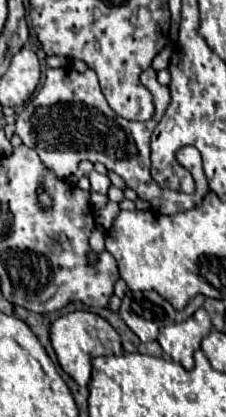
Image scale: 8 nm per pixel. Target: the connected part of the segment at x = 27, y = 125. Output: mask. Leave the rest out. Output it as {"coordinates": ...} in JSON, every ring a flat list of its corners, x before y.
{"coordinates":[[48,68,44,86,16,118,16,134,22,138,26,146,36,150,42,164,58,180,70,178,70,174,76,172,78,162,82,160,102,162,108,170,120,174,124,182,136,190,138,198,150,202,152,210,158,214,178,214,182,210,200,206,202,198,208,192,208,184,202,172,198,172,198,168,194,172,196,176,194,194,162,192,162,186,158,186,150,176,150,164,148,164,150,134,154,126,162,120,162,114,170,104,170,90,168,86,158,84,156,72,152,68,146,68,142,72,142,84,154,94,156,112,154,118,146,122,130,122,120,118,116,112,112,112,98,86,98,78,94,70,88,68,86,72,74,72,72,68]]}

